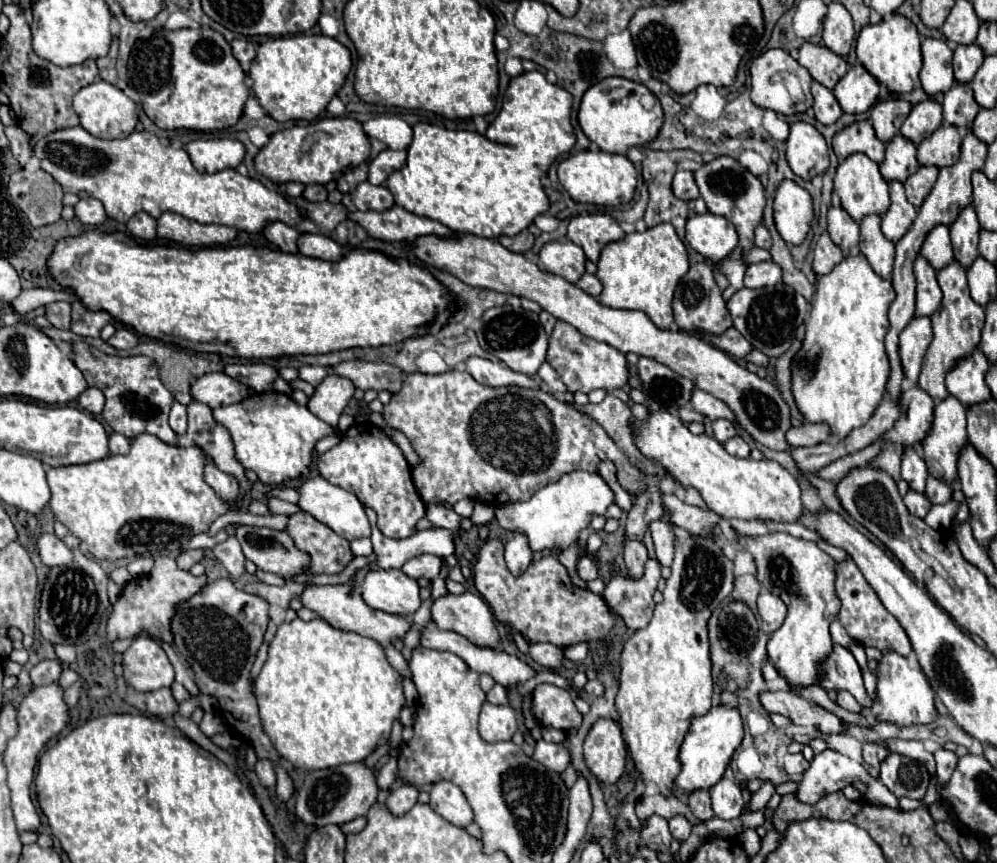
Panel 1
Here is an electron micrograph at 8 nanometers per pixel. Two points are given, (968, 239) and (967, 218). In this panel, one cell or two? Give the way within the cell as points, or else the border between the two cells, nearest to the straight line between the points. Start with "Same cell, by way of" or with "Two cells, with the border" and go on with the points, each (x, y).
Same cell, by way of (972, 226)

